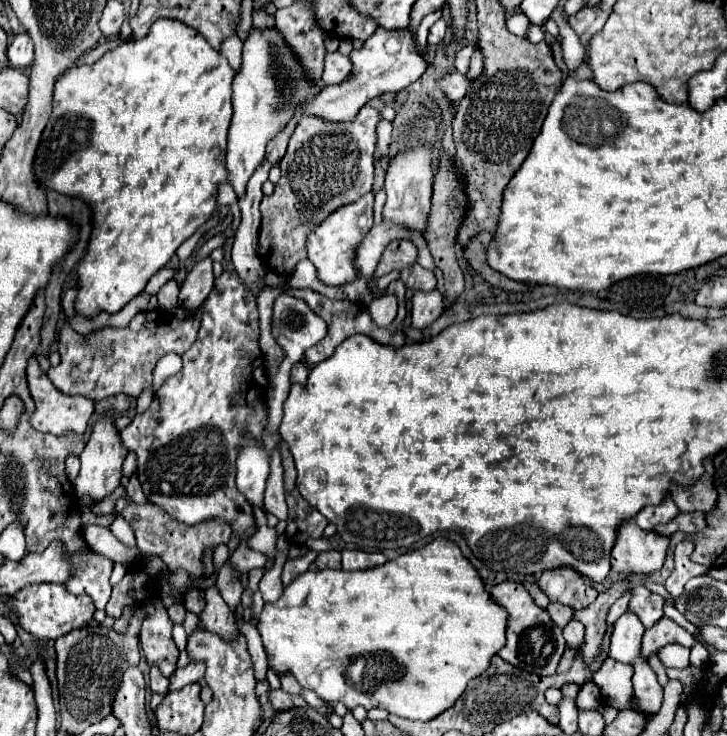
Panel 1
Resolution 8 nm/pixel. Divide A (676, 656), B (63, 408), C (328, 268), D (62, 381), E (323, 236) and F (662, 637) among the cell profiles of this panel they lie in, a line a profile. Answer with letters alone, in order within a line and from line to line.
A
B
C E
D
F

